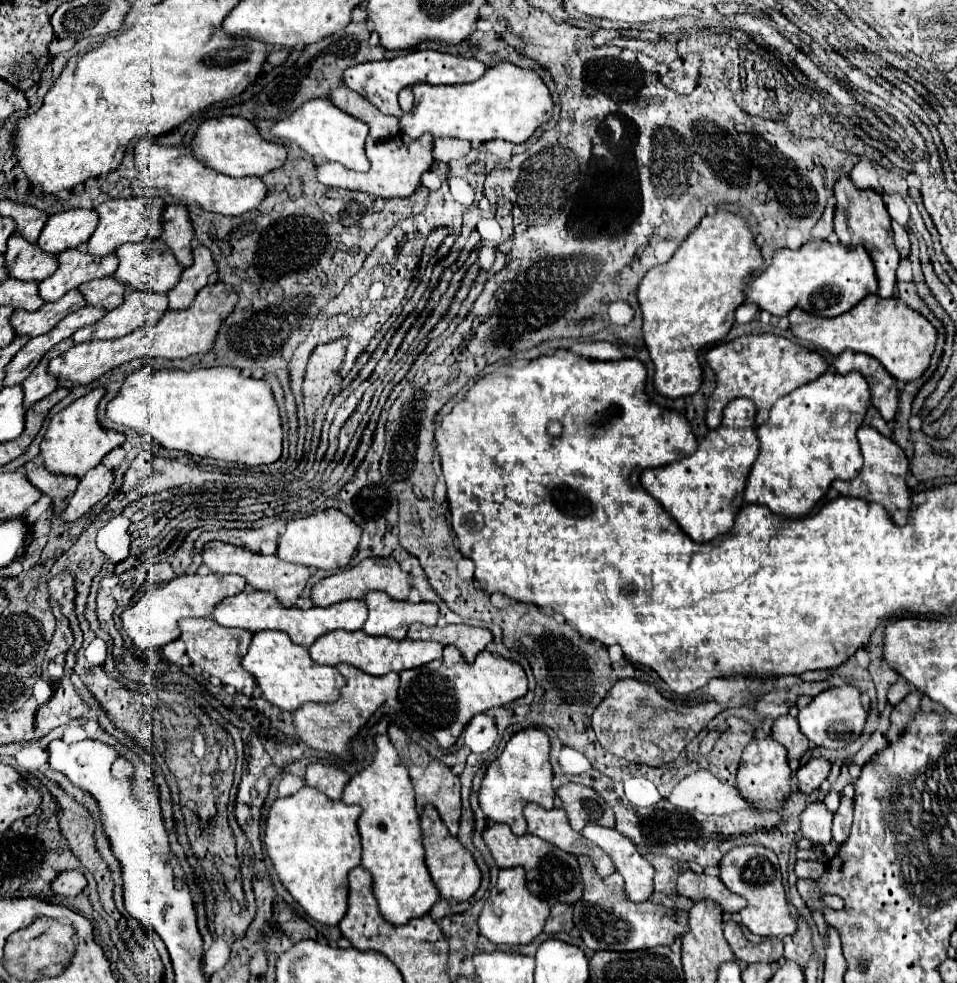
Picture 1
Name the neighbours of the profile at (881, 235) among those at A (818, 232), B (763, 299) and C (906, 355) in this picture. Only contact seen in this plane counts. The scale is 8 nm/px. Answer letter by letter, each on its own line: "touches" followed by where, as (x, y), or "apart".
A: touches (833, 218)
B: touches (855, 245)
C: touches (884, 296)

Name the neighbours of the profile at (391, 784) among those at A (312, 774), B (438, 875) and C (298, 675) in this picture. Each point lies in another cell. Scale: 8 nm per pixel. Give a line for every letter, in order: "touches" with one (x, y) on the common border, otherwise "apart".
A: touches (344, 788)
B: touches (424, 857)
C: apart

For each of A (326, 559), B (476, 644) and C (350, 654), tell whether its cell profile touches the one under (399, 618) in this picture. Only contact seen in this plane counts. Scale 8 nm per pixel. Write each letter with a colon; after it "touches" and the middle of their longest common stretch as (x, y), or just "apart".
A: apart
B: touches (420, 623)
C: touches (383, 635)

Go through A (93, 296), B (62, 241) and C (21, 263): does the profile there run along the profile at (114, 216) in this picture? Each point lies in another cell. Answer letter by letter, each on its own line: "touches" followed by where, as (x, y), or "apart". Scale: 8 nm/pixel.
A: apart
B: touches (95, 227)
C: apart

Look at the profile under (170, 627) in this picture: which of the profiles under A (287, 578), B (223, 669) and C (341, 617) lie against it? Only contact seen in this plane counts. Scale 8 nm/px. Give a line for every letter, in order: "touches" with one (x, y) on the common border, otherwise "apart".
A: touches (233, 573)
B: touches (189, 616)
C: touches (226, 598)

